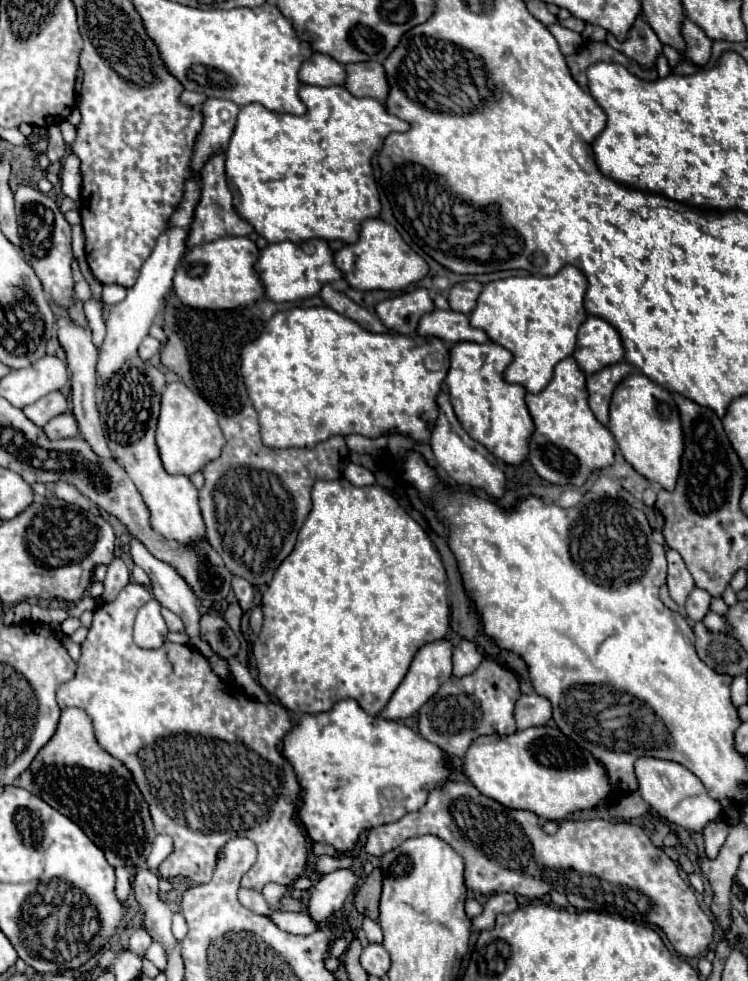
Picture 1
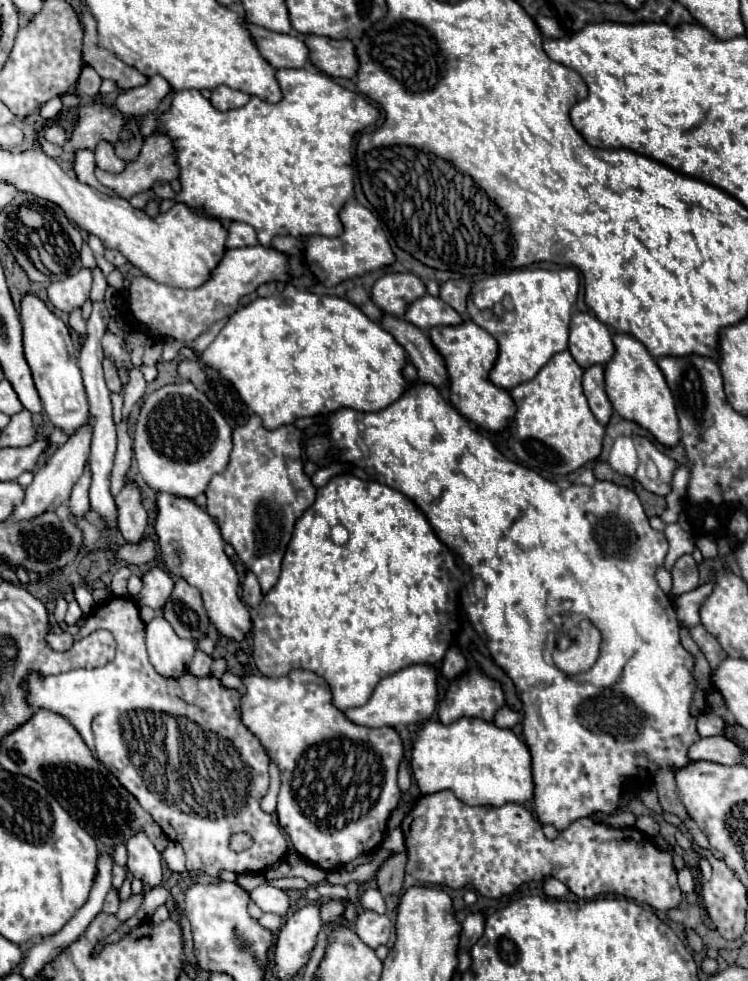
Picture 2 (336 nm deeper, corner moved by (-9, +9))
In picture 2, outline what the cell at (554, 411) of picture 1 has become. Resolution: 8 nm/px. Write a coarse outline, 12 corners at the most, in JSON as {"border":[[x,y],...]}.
{"border":[[570,351],[516,403],[510,449],[532,469],[570,475],[600,457],[604,427]]}

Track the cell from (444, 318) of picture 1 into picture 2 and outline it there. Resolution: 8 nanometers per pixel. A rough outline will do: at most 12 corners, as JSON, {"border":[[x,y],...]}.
{"border":[[424,295],[408,305],[404,319],[430,331],[464,321],[440,297]]}

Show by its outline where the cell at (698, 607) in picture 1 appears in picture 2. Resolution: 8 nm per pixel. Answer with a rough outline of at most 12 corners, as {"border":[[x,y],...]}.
{"border":[[684,555],[672,567],[674,595],[698,587],[698,565]]}

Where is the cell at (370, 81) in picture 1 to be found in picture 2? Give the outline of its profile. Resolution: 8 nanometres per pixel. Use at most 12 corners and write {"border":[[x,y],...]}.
{"border":[[306,35],[310,61],[330,77],[354,79],[354,43]]}

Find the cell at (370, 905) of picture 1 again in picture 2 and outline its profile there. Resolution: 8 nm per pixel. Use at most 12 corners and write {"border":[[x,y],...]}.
{"border":[[406,853],[386,859],[376,873],[388,913],[400,899]]}

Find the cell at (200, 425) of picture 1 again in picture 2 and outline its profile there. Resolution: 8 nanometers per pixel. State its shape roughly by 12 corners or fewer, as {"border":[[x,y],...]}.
{"border":[[190,381],[144,401],[154,491],[194,499],[226,469],[230,425]]}

